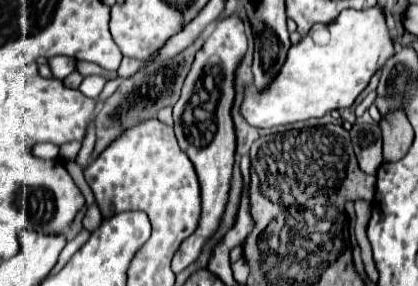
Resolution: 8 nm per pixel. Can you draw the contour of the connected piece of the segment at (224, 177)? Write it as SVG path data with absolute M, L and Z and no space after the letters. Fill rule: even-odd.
M230 16L218 20L214 32L206 38L202 50L196 54L192 70L184 82L184 90L180 100L174 106L174 132L178 138L180 148L192 160L200 188L202 188L202 218L198 230L186 238L172 260L172 270L190 266L202 252L206 240L218 230L220 218L224 214L234 166L234 152L236 152L236 136L232 126L230 108L234 102L234 70L242 60L248 48L244 36L244 24L238 16Z

